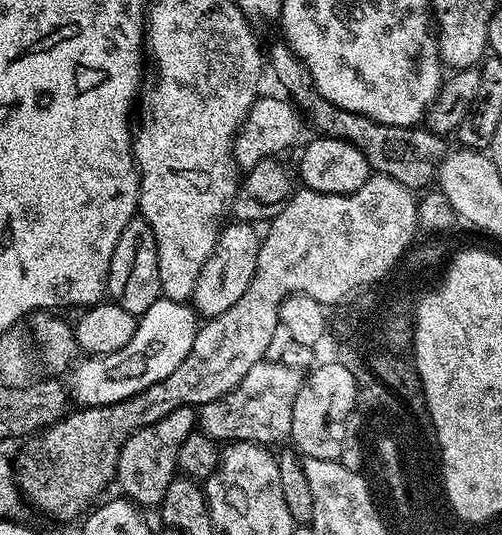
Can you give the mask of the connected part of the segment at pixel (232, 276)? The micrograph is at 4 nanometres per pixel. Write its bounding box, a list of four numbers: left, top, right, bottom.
[192,220,262,319]

